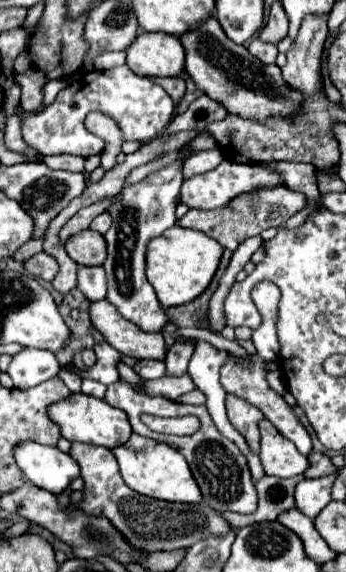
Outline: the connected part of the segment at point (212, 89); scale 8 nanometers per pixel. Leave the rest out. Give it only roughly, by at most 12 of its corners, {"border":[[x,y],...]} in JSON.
{"border":[[216,17],[178,37],[196,87],[228,113],[296,115],[276,65],[228,41]]}

